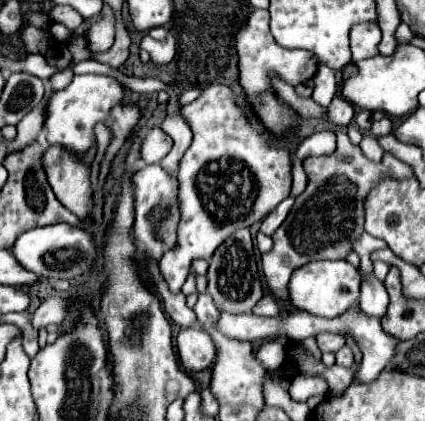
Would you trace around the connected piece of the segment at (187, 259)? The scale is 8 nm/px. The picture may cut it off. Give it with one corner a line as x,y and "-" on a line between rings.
213,83
199,99
183,107
193,129
193,143
179,163
181,223
177,247
159,261
159,271
169,291
179,293
193,259
209,259
233,231
263,221
291,193
291,161
281,141
271,145
253,111
239,107
233,89

